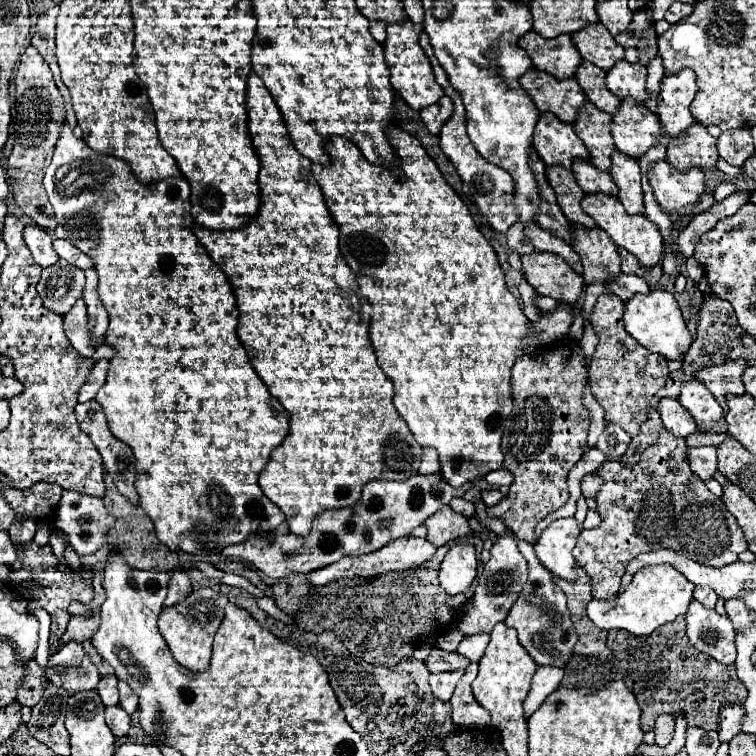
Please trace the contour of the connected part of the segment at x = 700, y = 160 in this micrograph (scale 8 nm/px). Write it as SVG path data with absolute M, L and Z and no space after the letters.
M698 121L692 123L680 137L672 139L666 151L666 161L680 171L690 167L716 169L716 159L716 139Z

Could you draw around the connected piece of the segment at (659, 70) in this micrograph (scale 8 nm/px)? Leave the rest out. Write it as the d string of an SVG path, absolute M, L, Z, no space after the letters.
M656 55L656 57L647 66L647 72L646 88L649 96L645 105L650 109L650 111L657 114L657 96L660 91L660 82L664 77L662 59L658 55Z

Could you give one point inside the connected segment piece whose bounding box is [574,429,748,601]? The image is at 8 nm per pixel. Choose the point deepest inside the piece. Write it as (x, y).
(658, 503)

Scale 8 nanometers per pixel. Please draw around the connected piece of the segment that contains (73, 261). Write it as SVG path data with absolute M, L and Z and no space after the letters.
M56 239L54 249L62 259L66 259L70 265L74 265L78 269L92 269L94 267L94 263L88 255L84 255L80 249L76 249L72 243L68 243L64 239Z

